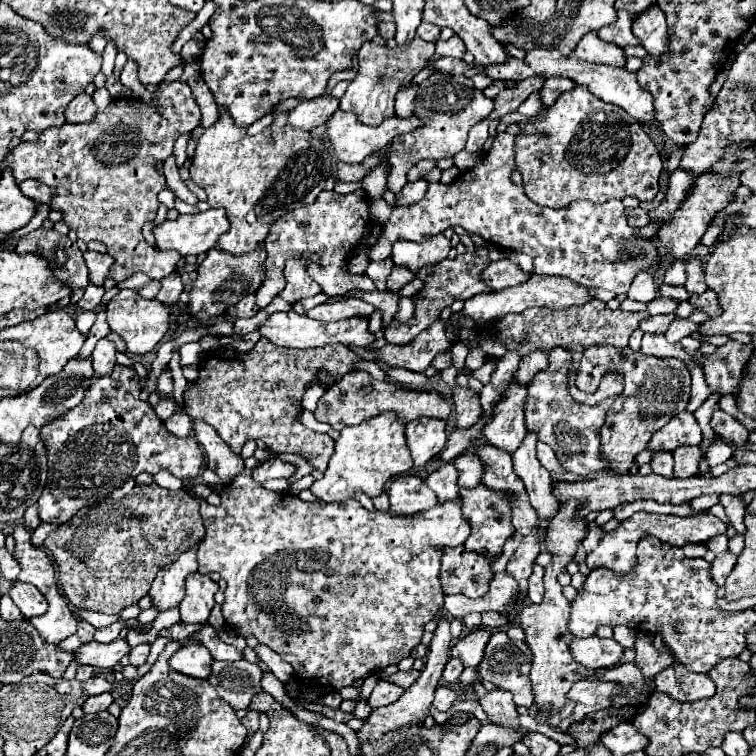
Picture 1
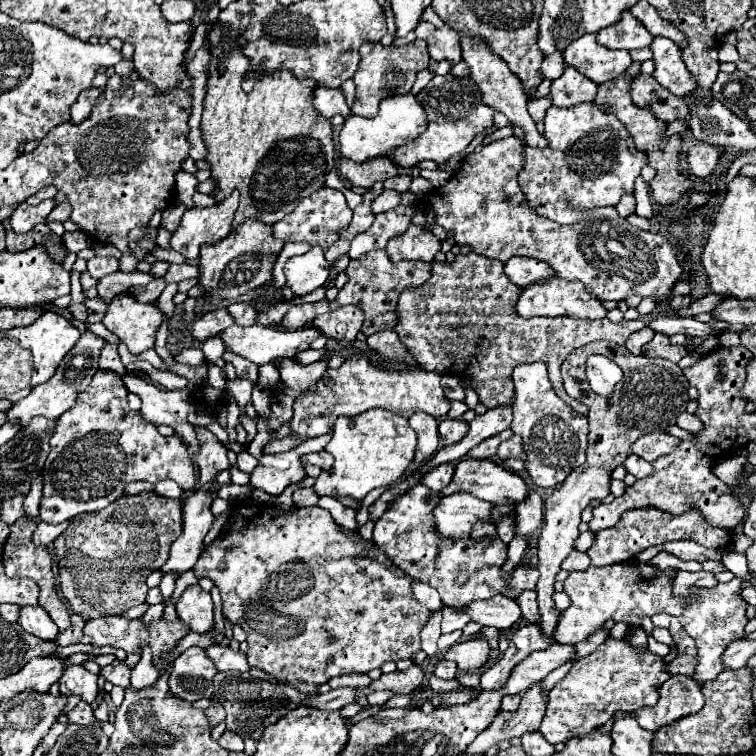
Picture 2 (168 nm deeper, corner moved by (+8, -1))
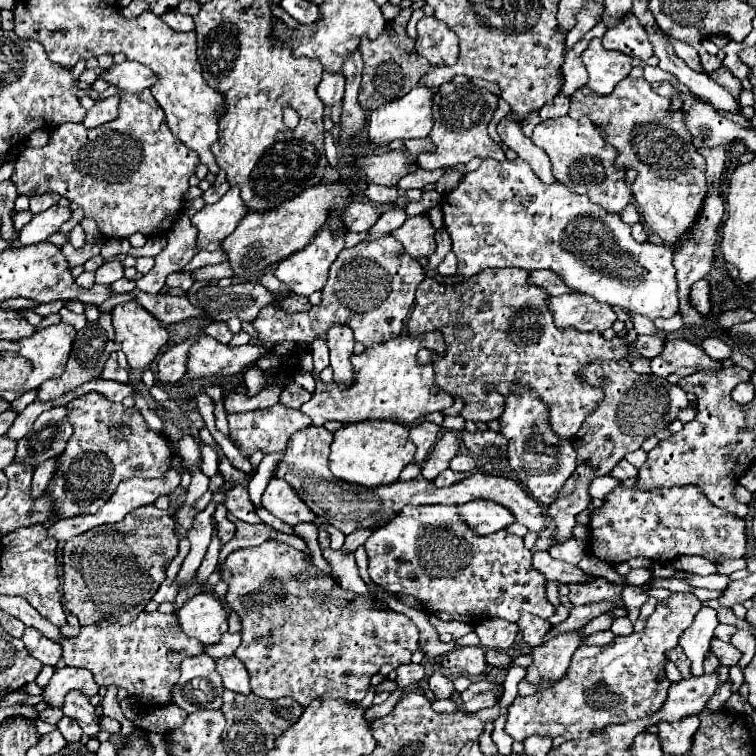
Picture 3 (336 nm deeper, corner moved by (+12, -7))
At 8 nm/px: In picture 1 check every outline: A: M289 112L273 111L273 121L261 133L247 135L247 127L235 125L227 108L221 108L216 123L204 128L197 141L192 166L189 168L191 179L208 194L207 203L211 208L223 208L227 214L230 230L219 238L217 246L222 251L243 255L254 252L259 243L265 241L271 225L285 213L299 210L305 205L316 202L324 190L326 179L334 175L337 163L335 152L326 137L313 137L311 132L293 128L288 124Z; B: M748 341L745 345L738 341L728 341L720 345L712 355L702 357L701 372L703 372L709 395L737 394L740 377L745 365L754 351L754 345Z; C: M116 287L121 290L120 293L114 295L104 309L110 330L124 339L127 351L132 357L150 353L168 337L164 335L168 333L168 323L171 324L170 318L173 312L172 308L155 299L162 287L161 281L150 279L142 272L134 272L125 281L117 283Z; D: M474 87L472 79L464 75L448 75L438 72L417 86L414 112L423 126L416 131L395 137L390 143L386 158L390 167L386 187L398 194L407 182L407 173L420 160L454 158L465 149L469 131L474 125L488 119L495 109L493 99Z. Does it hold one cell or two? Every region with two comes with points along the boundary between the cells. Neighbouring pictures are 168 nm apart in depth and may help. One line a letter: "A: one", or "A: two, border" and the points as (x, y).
A: one
B: one
C: two, border (121, 290), (129, 288), (145, 298), (154, 298)
D: one

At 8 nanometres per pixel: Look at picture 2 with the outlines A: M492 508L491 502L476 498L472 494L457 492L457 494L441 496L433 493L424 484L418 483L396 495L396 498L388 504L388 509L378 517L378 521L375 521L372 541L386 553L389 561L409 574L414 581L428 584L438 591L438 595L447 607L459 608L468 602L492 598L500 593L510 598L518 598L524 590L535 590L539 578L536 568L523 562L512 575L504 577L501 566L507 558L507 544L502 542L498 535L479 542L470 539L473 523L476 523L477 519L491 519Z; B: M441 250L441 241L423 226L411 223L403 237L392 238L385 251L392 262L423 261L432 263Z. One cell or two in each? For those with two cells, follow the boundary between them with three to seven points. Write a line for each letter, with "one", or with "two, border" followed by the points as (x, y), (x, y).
A: two, border (441, 496), (431, 512), (435, 531), (441, 537), (449, 540), (469, 537)
B: one

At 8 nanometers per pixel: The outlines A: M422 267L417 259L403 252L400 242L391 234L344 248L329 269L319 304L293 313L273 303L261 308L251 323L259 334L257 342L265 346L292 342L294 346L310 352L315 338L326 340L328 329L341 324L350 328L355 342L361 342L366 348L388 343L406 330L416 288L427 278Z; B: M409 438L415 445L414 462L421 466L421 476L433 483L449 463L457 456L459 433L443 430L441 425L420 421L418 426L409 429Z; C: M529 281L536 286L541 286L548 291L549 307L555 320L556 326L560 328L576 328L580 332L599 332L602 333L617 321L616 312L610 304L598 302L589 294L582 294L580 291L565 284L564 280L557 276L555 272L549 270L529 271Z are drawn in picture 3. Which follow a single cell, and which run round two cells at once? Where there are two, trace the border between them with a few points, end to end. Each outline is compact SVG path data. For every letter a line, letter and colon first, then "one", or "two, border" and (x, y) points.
A: one
B: two, border (443, 430), (437, 442), (420, 465)
C: two, border (578, 292), (564, 294), (550, 297)

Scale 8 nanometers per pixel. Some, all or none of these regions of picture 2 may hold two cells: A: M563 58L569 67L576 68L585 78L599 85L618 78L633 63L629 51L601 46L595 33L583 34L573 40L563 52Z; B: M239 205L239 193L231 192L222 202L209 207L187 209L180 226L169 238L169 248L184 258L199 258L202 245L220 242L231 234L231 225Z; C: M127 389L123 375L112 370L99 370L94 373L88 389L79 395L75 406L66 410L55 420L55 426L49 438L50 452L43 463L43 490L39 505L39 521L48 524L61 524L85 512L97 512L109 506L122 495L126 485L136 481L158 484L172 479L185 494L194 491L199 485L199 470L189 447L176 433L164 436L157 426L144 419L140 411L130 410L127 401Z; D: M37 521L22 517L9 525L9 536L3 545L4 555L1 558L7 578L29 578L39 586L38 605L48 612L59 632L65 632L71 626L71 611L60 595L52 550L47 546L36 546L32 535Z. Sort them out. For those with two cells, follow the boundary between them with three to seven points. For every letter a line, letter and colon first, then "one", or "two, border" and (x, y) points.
A: one
B: one
C: one
D: one

